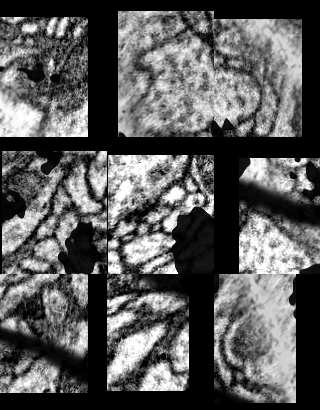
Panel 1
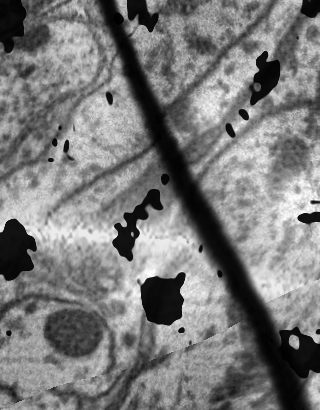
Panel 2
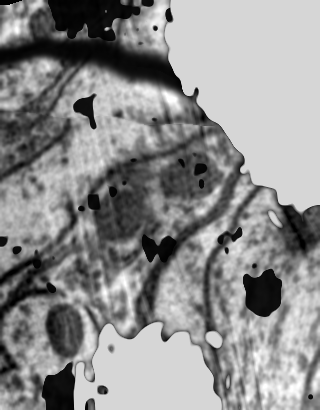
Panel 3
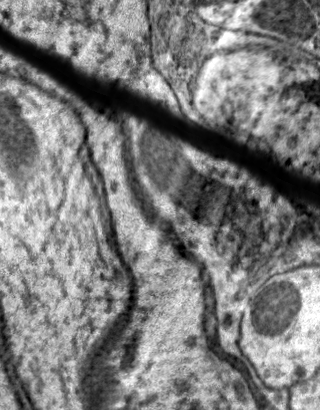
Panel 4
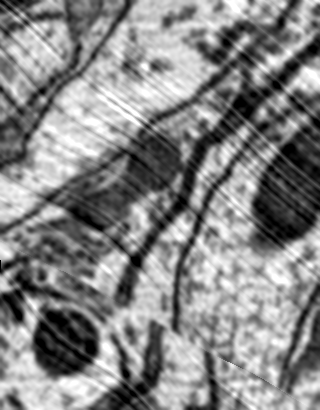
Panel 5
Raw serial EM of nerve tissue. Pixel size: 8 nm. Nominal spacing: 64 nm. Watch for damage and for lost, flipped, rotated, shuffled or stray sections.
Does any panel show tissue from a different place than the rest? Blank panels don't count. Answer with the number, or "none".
1

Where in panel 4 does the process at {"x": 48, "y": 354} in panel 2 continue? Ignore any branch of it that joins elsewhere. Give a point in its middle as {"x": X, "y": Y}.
{"x": 290, "y": 324}

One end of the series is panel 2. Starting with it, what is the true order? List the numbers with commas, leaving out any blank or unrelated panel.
2, 4, 5, 3

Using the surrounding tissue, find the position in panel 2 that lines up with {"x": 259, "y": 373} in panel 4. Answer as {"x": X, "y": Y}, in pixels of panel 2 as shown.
{"x": 117, "y": 378}

